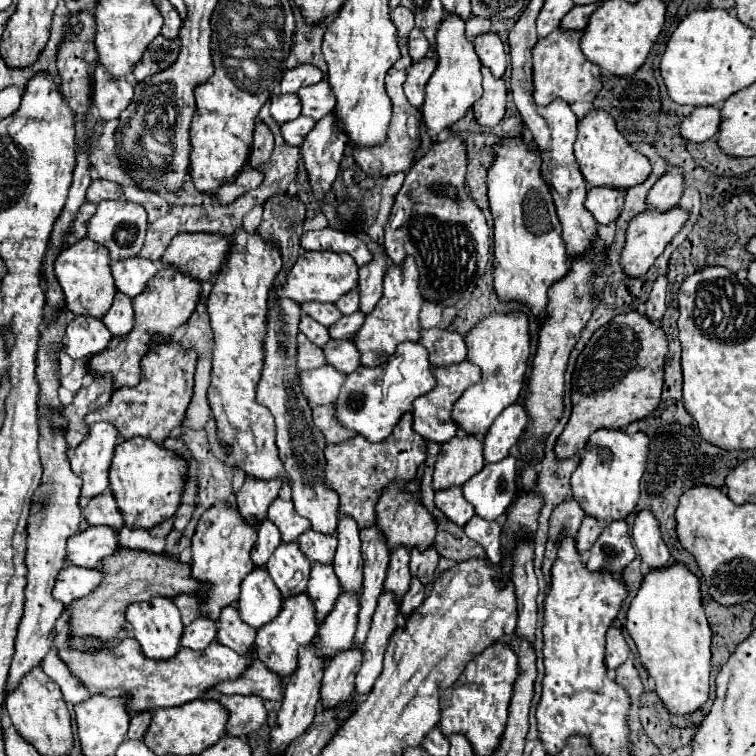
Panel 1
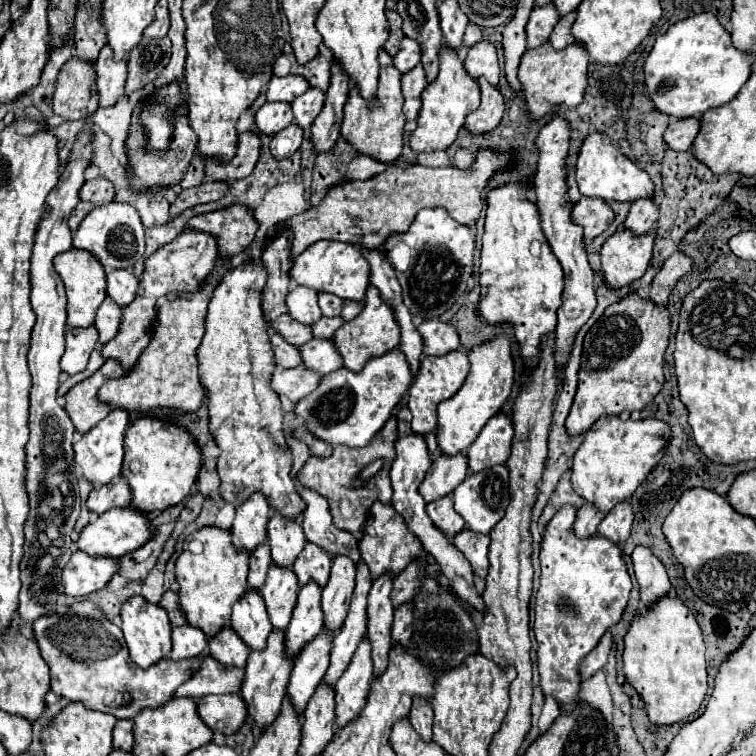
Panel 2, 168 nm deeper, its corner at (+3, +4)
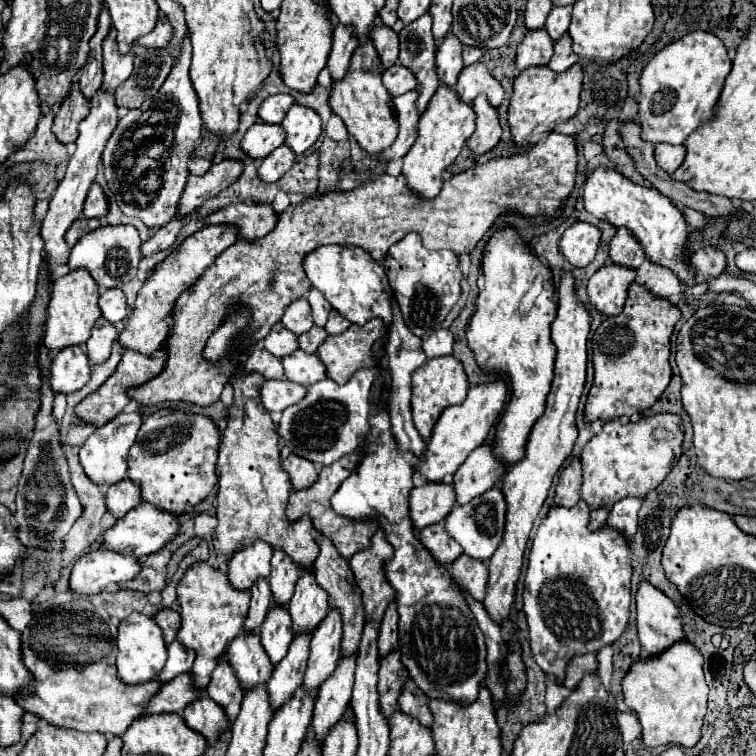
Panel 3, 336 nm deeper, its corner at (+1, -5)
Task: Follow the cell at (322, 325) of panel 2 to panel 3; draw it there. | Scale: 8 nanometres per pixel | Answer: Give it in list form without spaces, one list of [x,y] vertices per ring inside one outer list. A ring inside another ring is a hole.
[[[313,326],[309,332],[297,336],[297,344],[299,344],[299,348],[301,348],[303,352],[315,354],[315,350],[319,348],[319,344],[321,344],[325,338],[327,338],[327,332],[325,332],[323,328],[319,328],[319,326]]]

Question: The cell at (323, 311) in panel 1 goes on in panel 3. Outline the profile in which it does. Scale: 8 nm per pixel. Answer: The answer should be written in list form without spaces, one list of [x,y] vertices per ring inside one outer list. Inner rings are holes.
[[[301,298],[301,300],[295,300],[283,314],[281,318],[281,324],[291,330],[293,334],[303,334],[307,332],[313,322],[311,322],[311,308],[307,306],[307,300]]]

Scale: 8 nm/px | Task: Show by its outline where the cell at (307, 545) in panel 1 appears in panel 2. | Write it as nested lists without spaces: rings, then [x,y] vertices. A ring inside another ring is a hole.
[[[307,541],[303,551],[293,563],[293,571],[299,579],[299,585],[305,585],[309,579],[315,579],[319,585],[327,585],[329,579],[329,569],[331,569],[331,557],[321,549],[317,543]]]

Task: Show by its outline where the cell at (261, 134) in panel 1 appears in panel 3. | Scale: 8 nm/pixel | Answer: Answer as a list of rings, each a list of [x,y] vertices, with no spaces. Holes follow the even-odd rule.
[[[223,160],[223,162],[213,162],[213,166],[207,170],[205,176],[189,176],[183,196],[179,200],[177,218],[187,218],[205,200],[217,196],[221,190],[233,184],[235,178],[239,178],[241,170],[243,170],[241,162]]]

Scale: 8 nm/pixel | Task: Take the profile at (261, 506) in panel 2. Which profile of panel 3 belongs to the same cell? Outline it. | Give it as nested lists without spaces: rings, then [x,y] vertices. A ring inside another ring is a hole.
[[[253,542],[247,550],[235,554],[235,558],[229,562],[227,578],[235,590],[251,590],[251,586],[259,578],[269,576],[269,560],[271,560],[271,546],[265,546],[265,542]]]

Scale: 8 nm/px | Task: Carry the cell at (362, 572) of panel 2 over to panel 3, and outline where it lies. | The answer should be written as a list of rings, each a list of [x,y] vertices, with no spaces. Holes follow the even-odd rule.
[[[341,658],[339,666],[335,668],[335,674],[323,682],[319,688],[319,698],[315,700],[313,720],[311,720],[311,732],[317,742],[323,742],[329,734],[329,730],[343,718],[349,702],[351,702],[351,690],[353,690],[353,678],[355,678],[355,660],[353,658]]]

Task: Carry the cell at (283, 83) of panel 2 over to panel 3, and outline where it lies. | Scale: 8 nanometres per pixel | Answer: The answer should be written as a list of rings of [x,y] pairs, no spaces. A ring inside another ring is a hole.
[[[275,94],[261,102],[257,116],[265,124],[279,124],[283,120],[283,114],[287,114],[291,106],[293,106],[293,98],[289,94]]]

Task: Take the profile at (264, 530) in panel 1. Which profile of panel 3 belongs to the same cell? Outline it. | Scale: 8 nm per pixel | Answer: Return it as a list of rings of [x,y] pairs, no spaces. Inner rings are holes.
[[[259,580],[251,588],[251,606],[249,606],[243,630],[245,632],[257,632],[261,628],[269,608],[271,608],[271,590],[267,586],[267,580]]]

